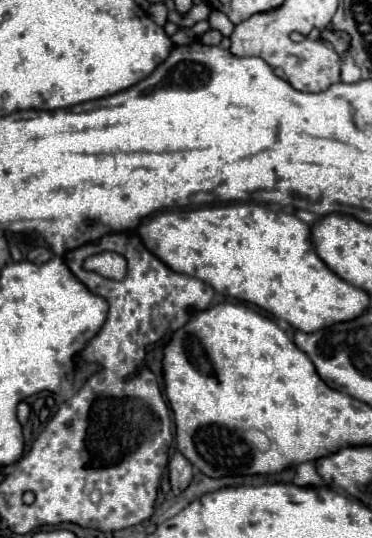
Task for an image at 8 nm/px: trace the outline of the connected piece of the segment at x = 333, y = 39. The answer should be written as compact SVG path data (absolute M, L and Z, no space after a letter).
M322 31L320 37L322 40L331 43L339 55L345 55L347 53L347 47L349 47L349 35L347 33Z

